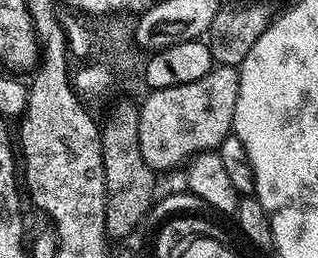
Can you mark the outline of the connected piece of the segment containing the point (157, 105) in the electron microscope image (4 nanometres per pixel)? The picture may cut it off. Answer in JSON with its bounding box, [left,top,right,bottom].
[138,65,239,173]

